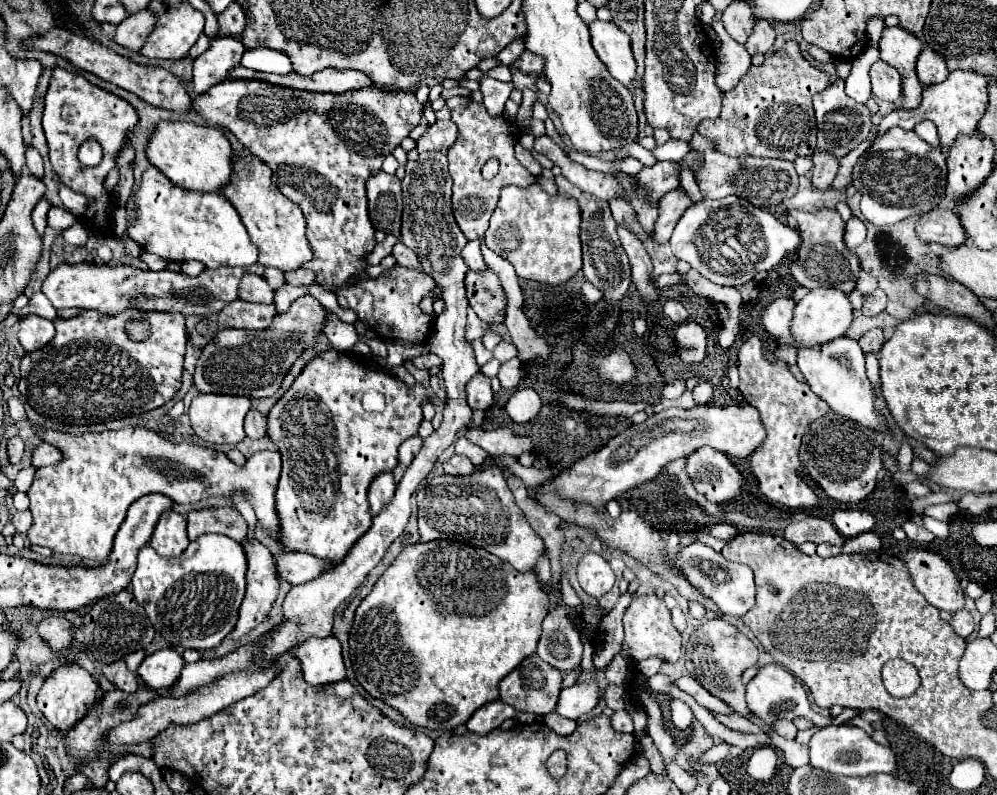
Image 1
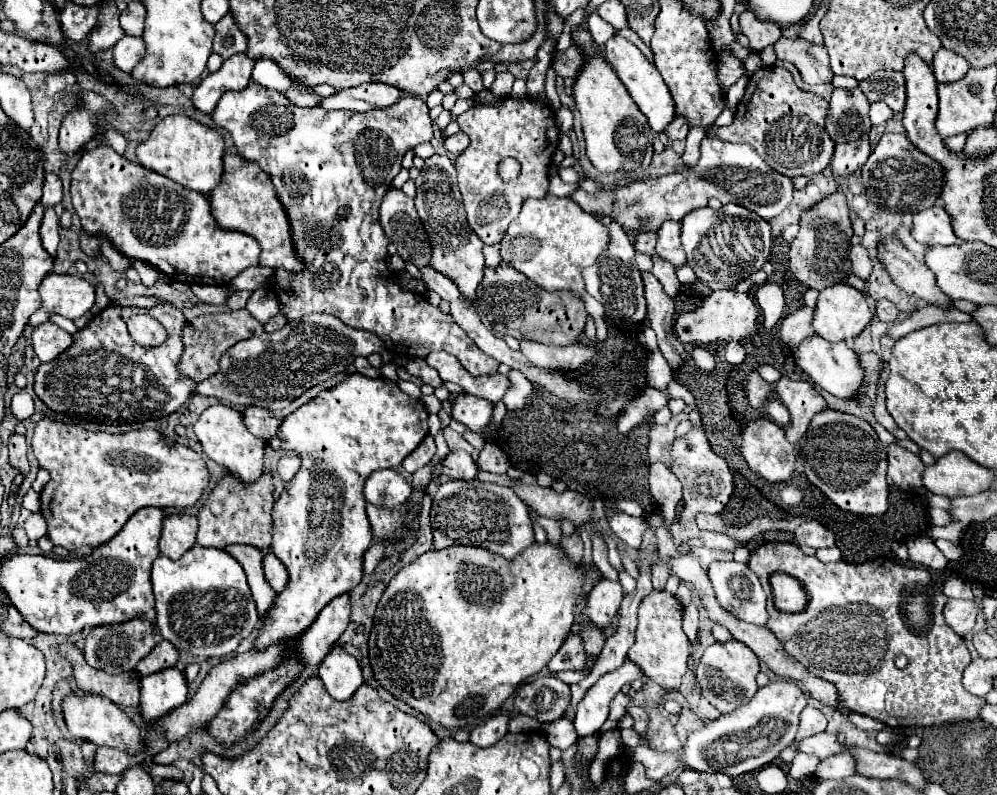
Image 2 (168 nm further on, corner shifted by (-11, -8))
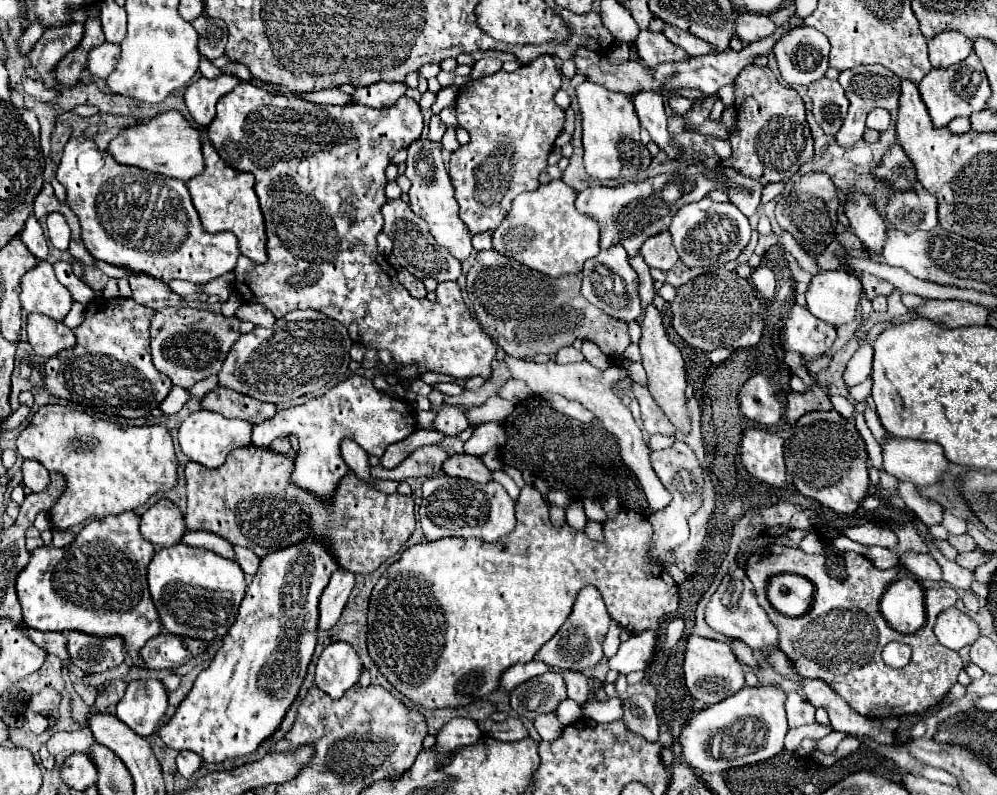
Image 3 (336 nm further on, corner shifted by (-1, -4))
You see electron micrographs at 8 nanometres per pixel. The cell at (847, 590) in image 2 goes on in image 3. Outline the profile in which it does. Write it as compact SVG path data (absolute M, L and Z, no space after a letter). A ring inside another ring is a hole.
M781 545L781 553L757 551L749 557L745 573L751 579L757 601L769 615L771 623L779 631L779 647L791 659L791 663L801 671L803 677L825 679L835 691L847 699L847 703L861 715L873 719L901 717L923 713L939 705L949 689L957 683L957 675L963 669L957 651L943 647L935 633L935 617L949 605L955 605L957 593L951 587L933 587L927 591L927 625L917 633L903 635L893 631L879 611L879 599L887 585L897 579L897 569L877 569L865 555L847 551L841 553L845 559L845 577L831 577L827 565L827 551L819 555L809 555L801 549ZM775 573L795 573L811 579L815 585L815 597L811 609L801 617L787 617L775 611L765 597L765 583ZM889 641L907 643L913 649L909 665L901 669L891 669L883 663L881 651Z

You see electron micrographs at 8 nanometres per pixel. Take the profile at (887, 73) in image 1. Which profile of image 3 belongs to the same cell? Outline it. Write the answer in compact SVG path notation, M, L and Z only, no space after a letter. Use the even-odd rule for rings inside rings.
M859 65L859 67L843 71L841 77L839 77L839 83L845 89L845 95L849 99L851 107L849 107L849 113L845 117L845 123L843 123L841 131L835 135L835 141L841 147L851 147L851 145L855 145L863 137L865 117L867 117L867 113L871 109L875 109L875 107L883 107L887 111L897 109L899 95L901 95L901 87L899 87L901 79L897 79L897 75L893 71L889 71L887 67L883 67L883 65L867 65L867 67Z

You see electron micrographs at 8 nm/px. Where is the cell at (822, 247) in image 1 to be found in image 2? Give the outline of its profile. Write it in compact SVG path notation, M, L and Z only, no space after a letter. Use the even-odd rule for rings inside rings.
M841 191L831 193L829 197L821 199L819 203L815 203L813 207L801 213L799 235L791 243L791 251L789 251L789 267L793 275L801 283L817 291L823 291L825 287L833 283L843 283L845 277L851 273L851 267L849 267L851 237L853 237L853 229L849 221L845 195Z

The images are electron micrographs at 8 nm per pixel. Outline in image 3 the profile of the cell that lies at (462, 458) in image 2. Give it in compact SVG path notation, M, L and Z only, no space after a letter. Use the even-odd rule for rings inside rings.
M429 445L413 451L405 463L401 463L397 469L385 469L381 465L373 467L373 477L377 479L395 479L403 481L409 477L433 477L443 473L443 463L449 459L449 453L443 451L439 445Z

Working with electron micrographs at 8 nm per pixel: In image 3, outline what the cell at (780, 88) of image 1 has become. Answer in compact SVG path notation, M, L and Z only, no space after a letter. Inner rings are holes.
M747 65L741 71L741 75L735 79L735 111L737 111L737 129L729 133L733 153L729 159L725 159L727 167L737 167L749 177L763 179L765 183L775 183L775 181L789 181L799 171L801 165L813 159L813 137L809 123L805 119L805 103L795 89L779 83L769 67Z

